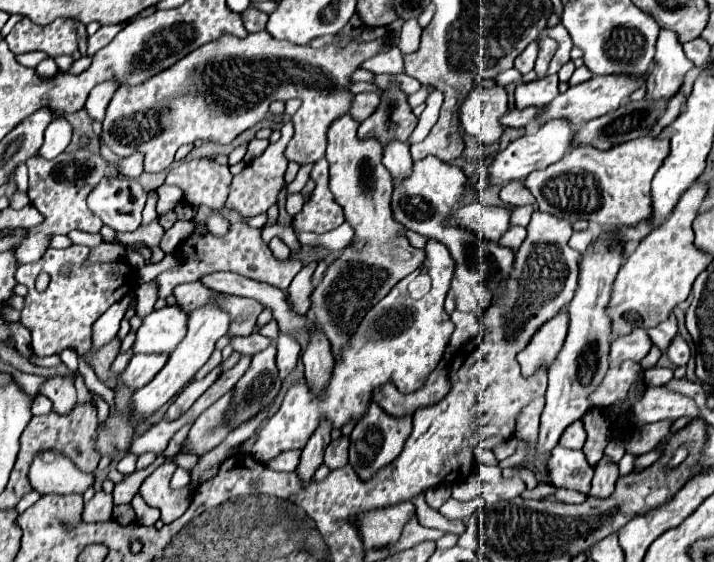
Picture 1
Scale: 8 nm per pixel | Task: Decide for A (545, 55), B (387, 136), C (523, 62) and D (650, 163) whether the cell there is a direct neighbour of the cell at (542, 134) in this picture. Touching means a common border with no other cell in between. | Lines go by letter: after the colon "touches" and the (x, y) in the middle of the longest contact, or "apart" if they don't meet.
A: apart
B: apart
C: apart
D: touches (550, 164)

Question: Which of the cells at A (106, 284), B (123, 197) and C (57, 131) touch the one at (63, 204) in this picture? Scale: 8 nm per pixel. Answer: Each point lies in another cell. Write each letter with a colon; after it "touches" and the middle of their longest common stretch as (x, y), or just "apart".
A: touches (33, 262)
B: touches (87, 195)
C: touches (51, 157)

